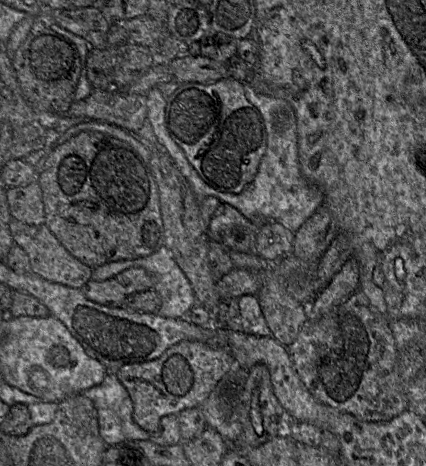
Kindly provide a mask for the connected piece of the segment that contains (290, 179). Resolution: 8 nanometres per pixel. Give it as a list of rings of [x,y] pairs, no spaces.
[[[244,84],[247,100],[254,105],[263,119],[267,133],[266,151],[260,161],[254,180],[238,194],[223,193],[206,184],[192,165],[189,168],[191,189],[198,203],[212,196],[220,202],[229,204],[257,226],[263,220],[281,223],[296,233],[301,225],[323,204],[322,191],[310,184],[302,175],[298,159],[298,138],[296,116],[292,106],[284,99],[262,95]]]

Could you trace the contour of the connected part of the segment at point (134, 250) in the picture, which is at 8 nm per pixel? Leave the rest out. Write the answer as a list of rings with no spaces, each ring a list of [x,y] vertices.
[[[84,131],[73,136],[50,152],[47,164],[44,165],[44,170],[38,175],[38,183],[42,190],[45,225],[71,255],[92,269],[116,261],[133,260],[149,256],[164,244],[164,229],[160,212],[159,194],[148,164],[143,161],[141,155],[134,148],[115,137],[94,131]]]

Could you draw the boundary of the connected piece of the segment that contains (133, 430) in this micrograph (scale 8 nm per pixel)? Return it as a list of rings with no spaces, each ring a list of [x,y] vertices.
[[[115,374],[82,393],[89,398],[98,414],[99,434],[107,446],[128,441],[150,440],[151,434],[133,420],[133,404],[129,393]]]

